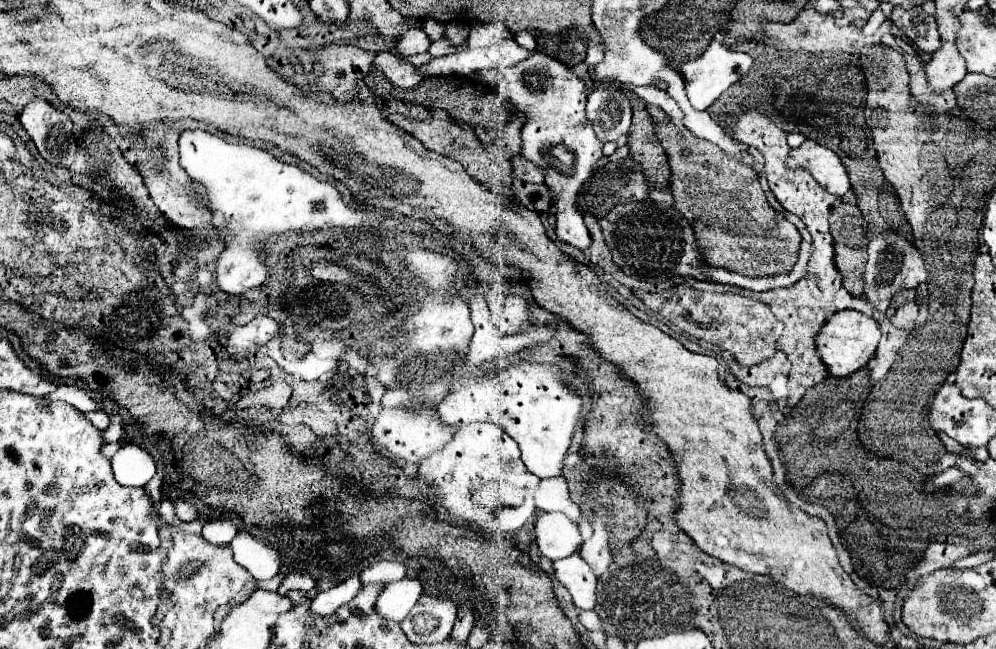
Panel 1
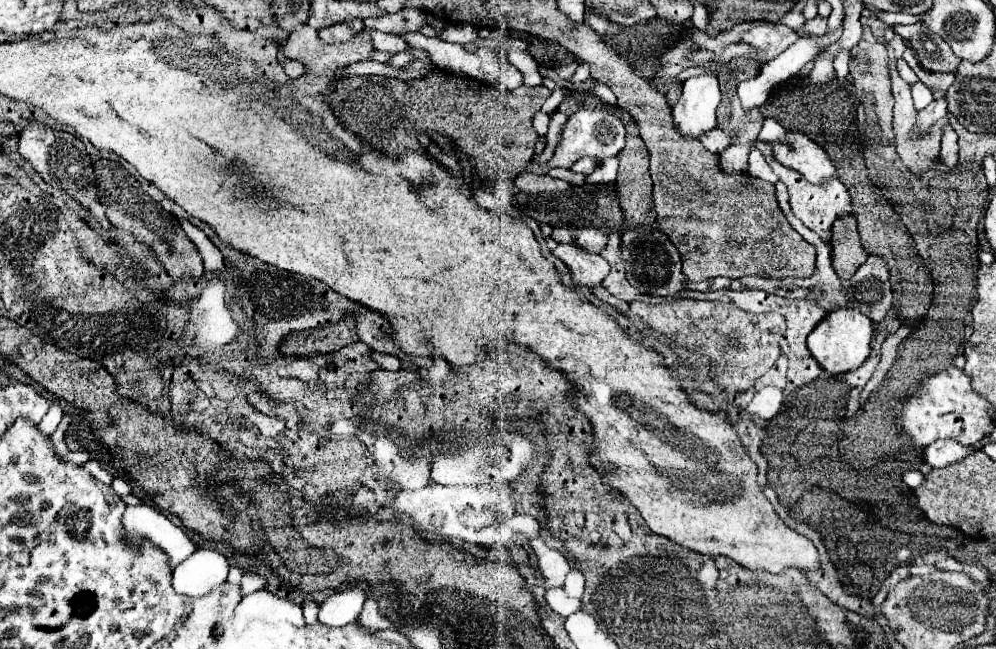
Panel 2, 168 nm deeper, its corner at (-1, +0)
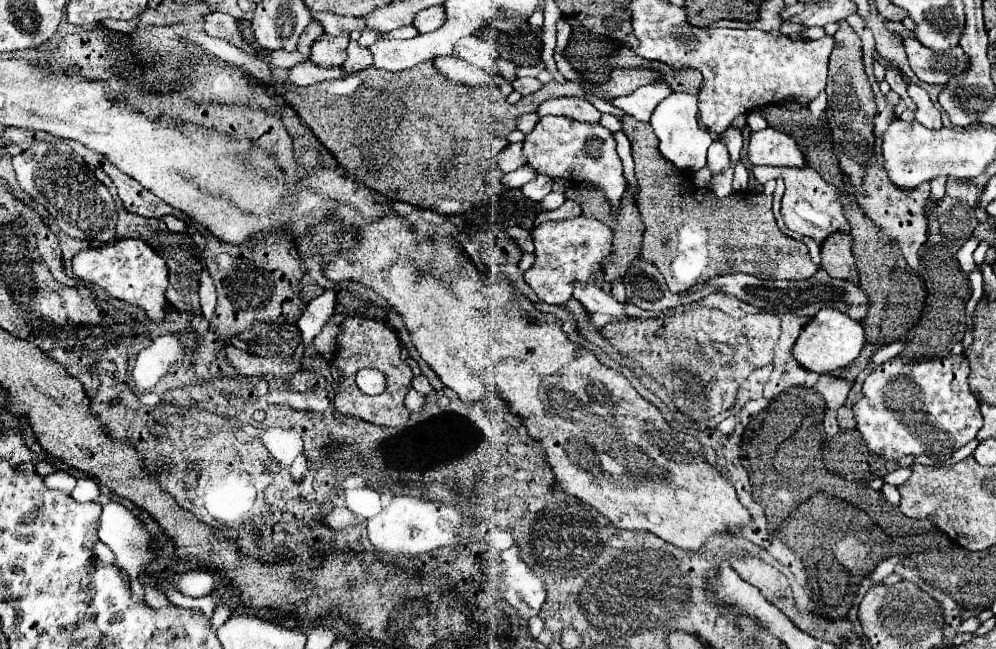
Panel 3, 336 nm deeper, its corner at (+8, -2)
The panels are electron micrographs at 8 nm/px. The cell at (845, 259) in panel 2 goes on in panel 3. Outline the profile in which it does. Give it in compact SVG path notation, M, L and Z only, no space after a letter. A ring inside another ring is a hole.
M833 233L821 245L821 267L835 279L847 279L859 285L859 275L855 269L851 245L853 239L849 233Z

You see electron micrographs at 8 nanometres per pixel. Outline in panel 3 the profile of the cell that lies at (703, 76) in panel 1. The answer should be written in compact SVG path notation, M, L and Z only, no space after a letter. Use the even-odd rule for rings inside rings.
M671 93L665 97L655 111L651 113L651 127L659 139L661 155L671 161L679 171L695 173L695 169L701 169L707 162L707 149L713 143L707 129L701 129L701 123L697 121L697 95L693 93Z

